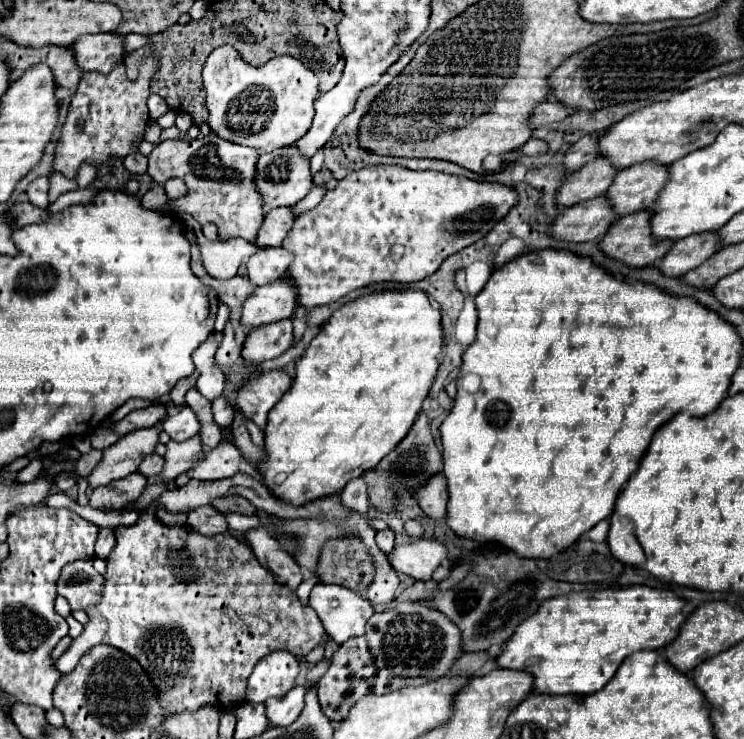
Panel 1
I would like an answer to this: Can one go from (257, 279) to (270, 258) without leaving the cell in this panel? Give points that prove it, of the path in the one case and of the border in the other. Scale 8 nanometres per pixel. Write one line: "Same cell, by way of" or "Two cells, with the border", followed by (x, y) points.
Same cell, by way of (267, 269)

